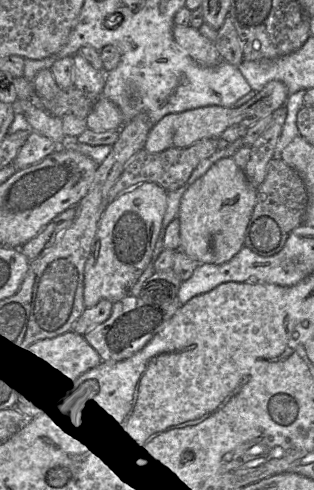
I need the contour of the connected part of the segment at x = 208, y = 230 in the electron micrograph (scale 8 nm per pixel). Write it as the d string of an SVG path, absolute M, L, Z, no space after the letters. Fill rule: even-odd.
M232 157L222 158L198 178L182 195L177 218L180 222L180 248L200 264L223 264L232 259L244 246L245 231L257 199L257 188L247 179L244 170Z

